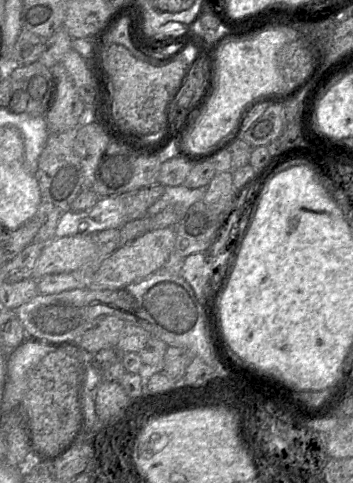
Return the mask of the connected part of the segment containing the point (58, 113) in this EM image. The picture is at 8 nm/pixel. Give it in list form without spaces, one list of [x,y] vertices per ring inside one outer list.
[[[61,62],[50,70],[56,82],[56,95],[52,109],[45,116],[48,129],[50,133],[77,129],[86,118],[86,104]]]

